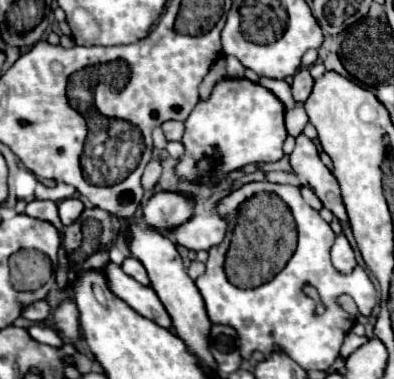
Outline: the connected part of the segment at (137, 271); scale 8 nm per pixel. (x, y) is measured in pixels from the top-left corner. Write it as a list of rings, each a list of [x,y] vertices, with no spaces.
[[[127,257],[127,259],[123,261],[123,271],[125,271],[127,275],[131,275],[135,281],[139,281],[141,285],[149,285],[147,271],[145,271],[145,267],[141,265],[139,259],[135,259],[135,257]]]

